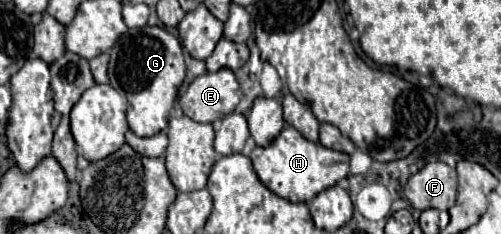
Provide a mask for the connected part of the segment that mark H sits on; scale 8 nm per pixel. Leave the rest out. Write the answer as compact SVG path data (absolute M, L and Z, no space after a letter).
M286 126L270 146L256 146L250 154L252 166L260 178L260 182L272 190L274 194L290 200L290 202L310 202L318 192L334 186L338 180L348 176L348 154L324 148L322 144L314 144L306 140L298 130Z

